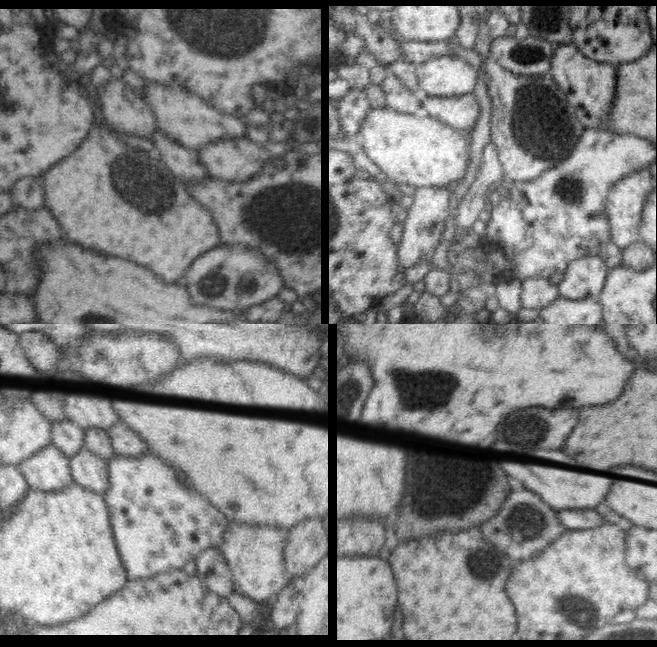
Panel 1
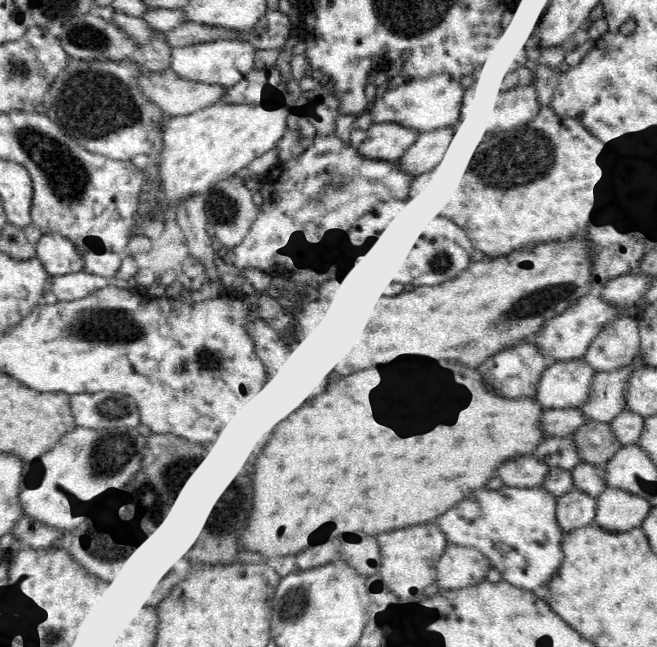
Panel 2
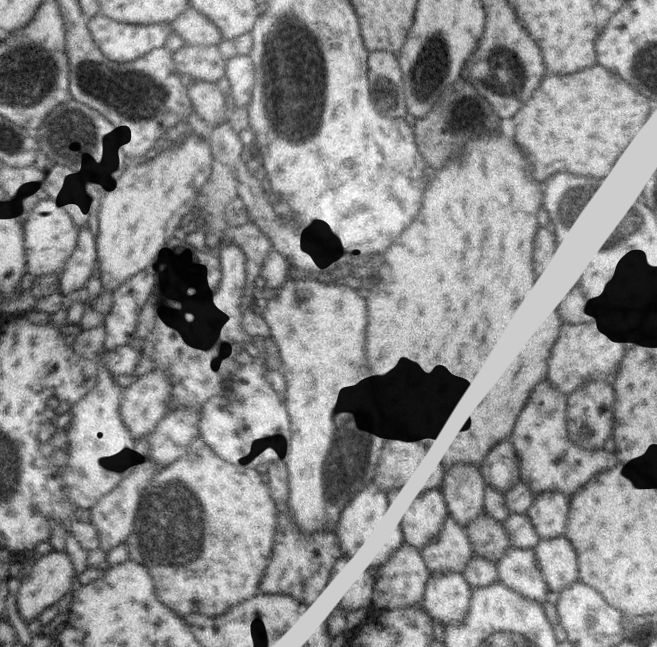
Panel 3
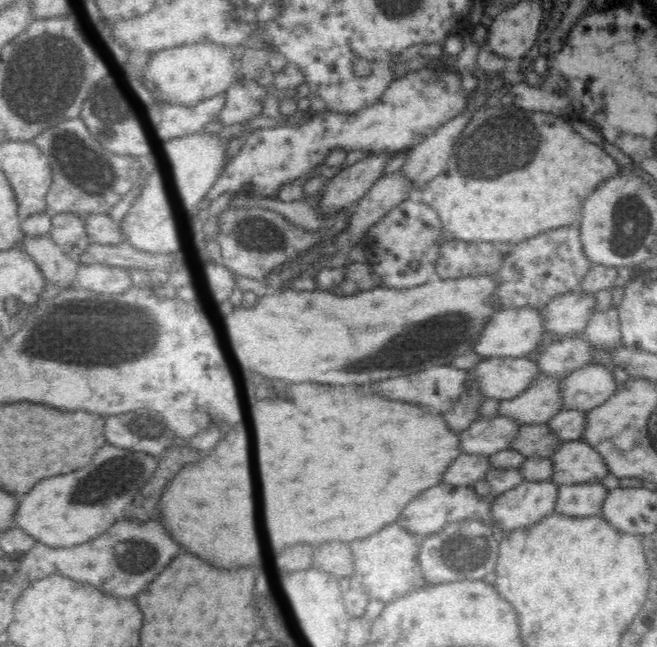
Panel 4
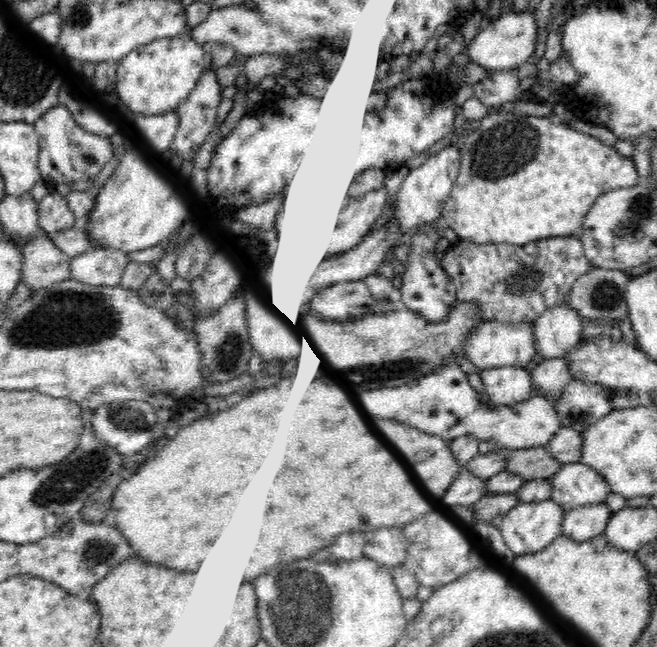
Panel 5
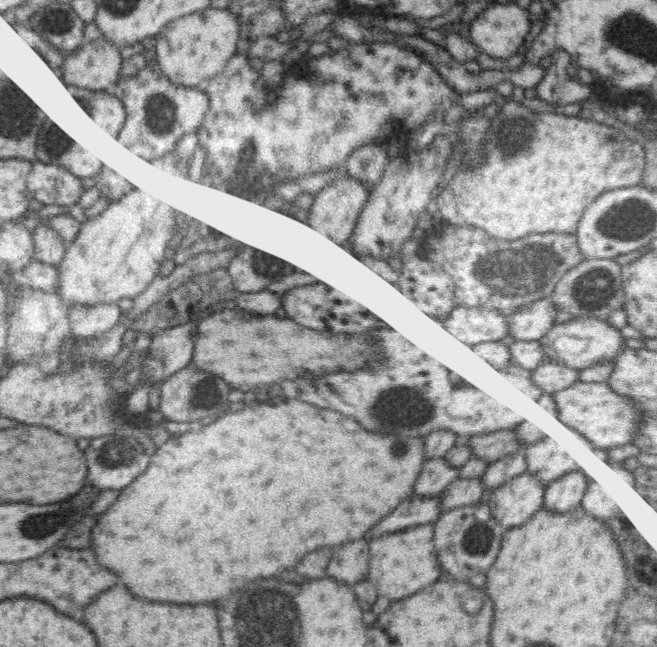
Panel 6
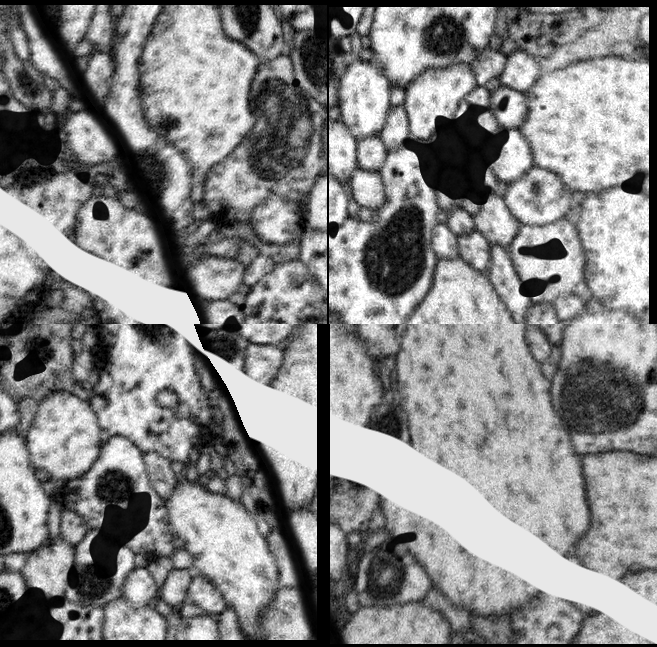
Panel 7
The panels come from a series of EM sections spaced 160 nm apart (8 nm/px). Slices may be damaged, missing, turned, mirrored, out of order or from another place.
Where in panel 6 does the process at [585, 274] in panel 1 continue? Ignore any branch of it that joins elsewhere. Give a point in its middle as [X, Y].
[48, 246]

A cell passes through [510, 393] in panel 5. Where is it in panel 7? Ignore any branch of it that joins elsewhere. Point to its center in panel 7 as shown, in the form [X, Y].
[368, 192]

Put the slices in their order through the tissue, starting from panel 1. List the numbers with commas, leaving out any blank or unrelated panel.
1, 2, 3, 4, 5, 6, 7

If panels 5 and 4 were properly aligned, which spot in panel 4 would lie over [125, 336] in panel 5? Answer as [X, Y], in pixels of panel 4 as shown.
[135, 346]

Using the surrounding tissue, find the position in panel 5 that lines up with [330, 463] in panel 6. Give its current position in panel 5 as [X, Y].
[360, 446]

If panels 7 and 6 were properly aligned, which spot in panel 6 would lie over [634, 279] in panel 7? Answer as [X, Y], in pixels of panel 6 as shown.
[393, 646]

